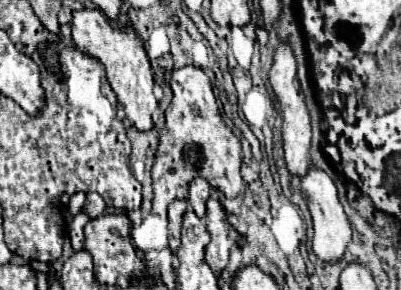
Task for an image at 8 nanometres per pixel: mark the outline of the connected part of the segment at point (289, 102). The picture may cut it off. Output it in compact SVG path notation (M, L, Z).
M279 44L273 68L269 72L269 82L273 86L273 92L281 104L283 110L283 148L285 148L285 162L291 172L291 176L303 178L307 174L307 168L311 166L309 150L311 150L311 124L309 124L309 110L305 106L303 94L297 88L297 74L295 74L295 58L287 44Z

